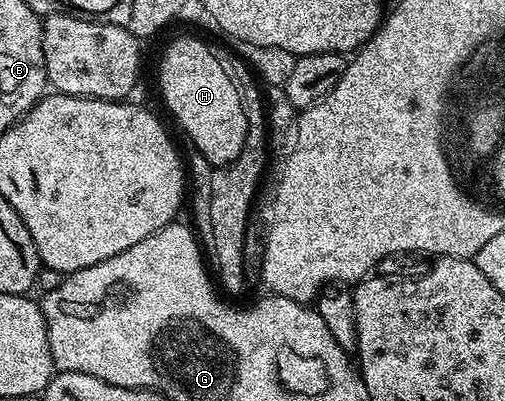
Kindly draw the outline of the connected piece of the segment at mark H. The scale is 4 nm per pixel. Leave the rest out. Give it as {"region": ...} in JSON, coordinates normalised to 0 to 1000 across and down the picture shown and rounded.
{"region":[[[360,87],[329,117],[313,157],[313,217],[333,274],[378,347],[382,374],[400,384],[424,421],[453,416],[487,349],[487,274],[467,212],[444,182],[438,145],[400,97]]]}

